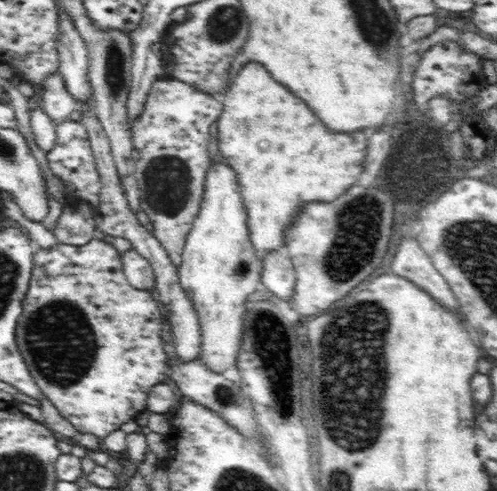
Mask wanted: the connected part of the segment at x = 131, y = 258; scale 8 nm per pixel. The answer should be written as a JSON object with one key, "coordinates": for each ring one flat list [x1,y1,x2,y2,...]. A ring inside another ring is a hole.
{"coordinates":[[123,249,123,267,125,276,132,287,152,292,157,289,156,276,150,262,135,249]]}

